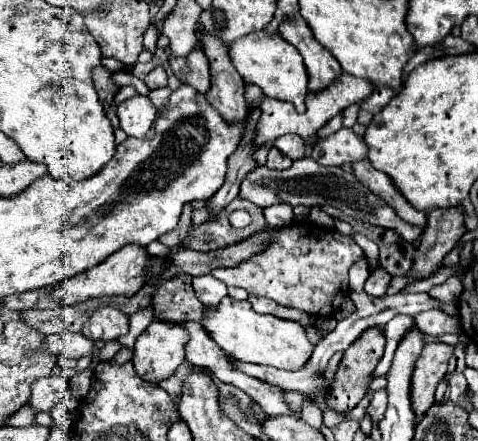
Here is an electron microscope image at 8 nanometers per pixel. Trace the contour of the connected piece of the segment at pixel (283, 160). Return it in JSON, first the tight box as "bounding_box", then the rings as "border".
{"bounding_box":[266,147,290,169],"border":[[[276,147],[270,149],[268,153],[268,163],[266,163],[270,169],[288,169],[290,167],[290,159],[286,155],[282,155]]]}

